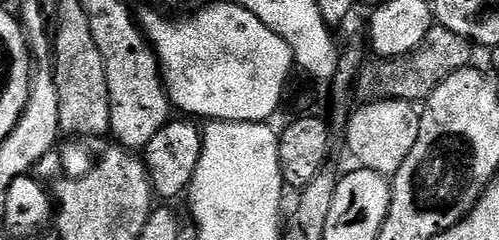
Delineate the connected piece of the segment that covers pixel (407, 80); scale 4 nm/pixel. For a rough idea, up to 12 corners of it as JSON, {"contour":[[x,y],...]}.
{"contour":[[432,25],[409,54],[364,63],[360,103],[426,101],[472,65],[470,40]]}

